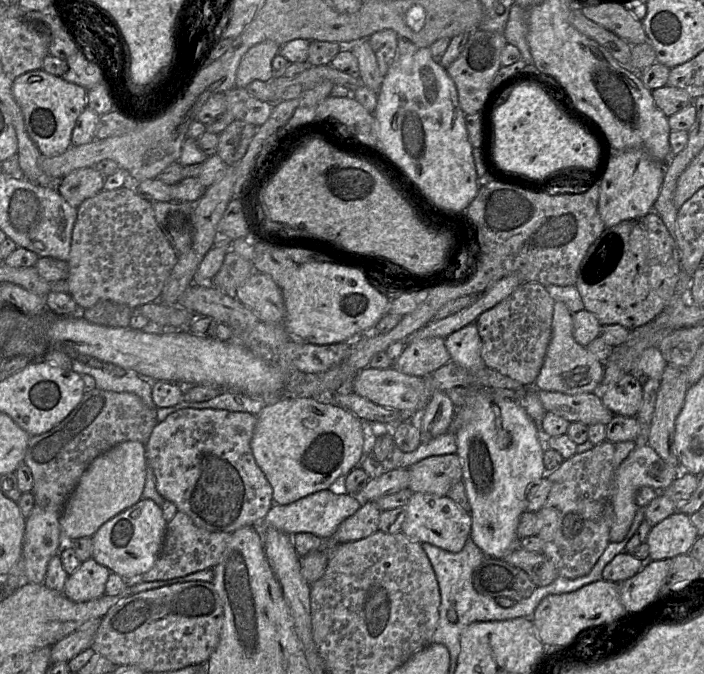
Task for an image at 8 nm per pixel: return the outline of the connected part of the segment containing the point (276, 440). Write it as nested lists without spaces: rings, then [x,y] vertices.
[[[285,397],[263,407],[256,415],[256,419],[256,425],[250,445],[257,465],[262,470],[272,487],[273,504],[288,505],[313,493],[327,490],[335,482],[340,482],[341,484],[341,481],[350,471],[352,471],[352,469],[359,467],[365,454],[370,454],[370,448],[368,448],[368,444],[363,434],[362,420],[352,412],[346,411],[337,405],[321,403],[314,398]]]

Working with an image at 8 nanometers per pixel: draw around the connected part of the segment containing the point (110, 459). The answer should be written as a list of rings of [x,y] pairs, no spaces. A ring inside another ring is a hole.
[[[139,441],[121,442],[97,456],[82,474],[66,501],[59,523],[63,538],[92,537],[102,524],[142,499],[146,479],[146,446]]]

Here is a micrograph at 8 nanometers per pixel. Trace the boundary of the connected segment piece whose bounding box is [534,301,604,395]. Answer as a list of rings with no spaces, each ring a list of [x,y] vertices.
[[[555,301],[552,336],[534,388],[568,395],[597,392],[601,387],[603,374],[604,364],[574,339],[572,313],[563,302]]]

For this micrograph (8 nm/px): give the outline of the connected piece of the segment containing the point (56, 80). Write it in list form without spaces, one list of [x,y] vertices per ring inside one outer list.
[[[41,68],[16,77],[12,82],[12,94],[22,110],[28,135],[44,157],[58,156],[72,145],[76,120],[87,107],[87,89]]]

